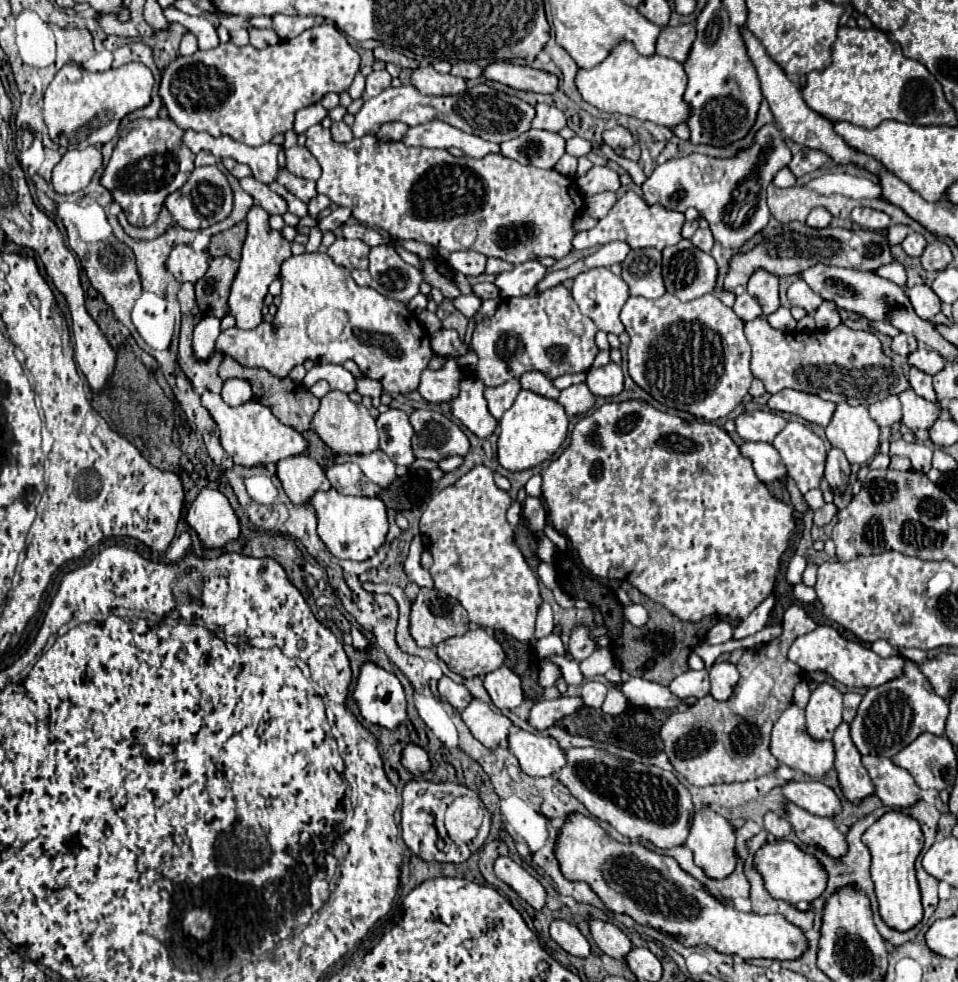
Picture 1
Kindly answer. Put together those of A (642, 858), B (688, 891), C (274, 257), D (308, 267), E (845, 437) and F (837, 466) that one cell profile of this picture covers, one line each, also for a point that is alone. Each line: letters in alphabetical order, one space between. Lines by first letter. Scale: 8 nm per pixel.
A B
C
D
E
F

